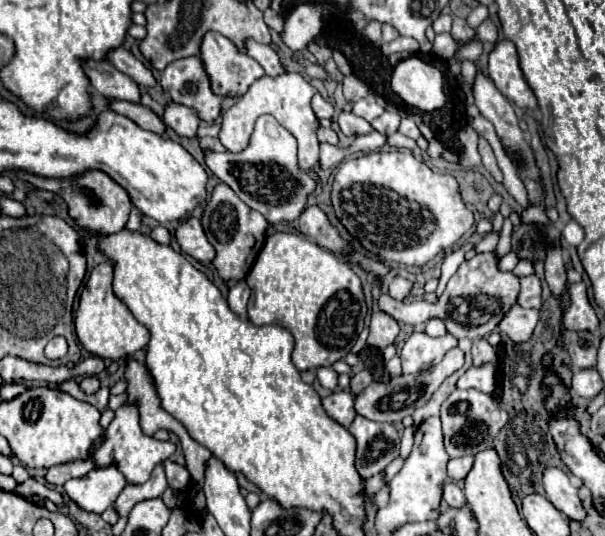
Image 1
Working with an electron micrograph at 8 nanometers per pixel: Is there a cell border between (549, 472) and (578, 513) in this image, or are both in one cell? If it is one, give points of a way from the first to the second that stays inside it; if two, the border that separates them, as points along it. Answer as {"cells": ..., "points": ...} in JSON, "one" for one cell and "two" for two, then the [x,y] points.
{"cells":"one","points":[[565,501]]}

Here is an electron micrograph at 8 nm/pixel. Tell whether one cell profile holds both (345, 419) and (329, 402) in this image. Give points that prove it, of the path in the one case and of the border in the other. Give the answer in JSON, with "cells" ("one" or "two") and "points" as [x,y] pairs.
{"cells":"one","points":[[332,409]]}

